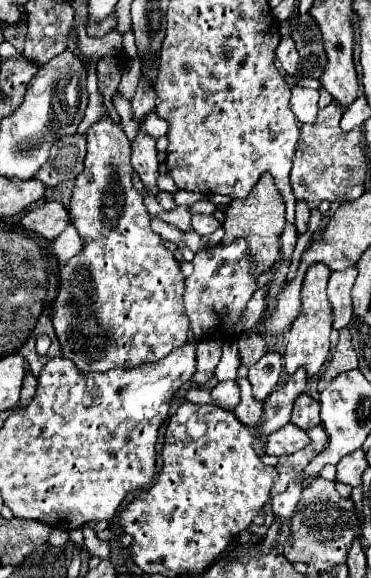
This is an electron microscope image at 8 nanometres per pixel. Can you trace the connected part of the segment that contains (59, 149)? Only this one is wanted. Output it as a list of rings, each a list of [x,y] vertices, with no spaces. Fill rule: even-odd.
[[[71,135],[57,141],[57,145],[51,147],[51,155],[43,169],[35,173],[35,179],[43,181],[45,185],[59,185],[67,179],[75,179],[79,171],[83,169],[85,159],[85,135]]]

